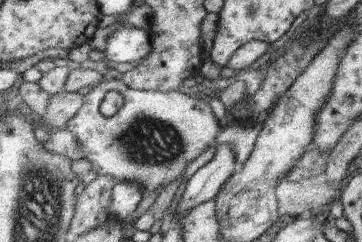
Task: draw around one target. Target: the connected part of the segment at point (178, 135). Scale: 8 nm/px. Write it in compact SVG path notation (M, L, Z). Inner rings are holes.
M107 79L85 94L85 99L81 113L69 121L67 128L77 138L84 158L91 161L92 171L137 183L145 193L155 193L177 181L189 163L218 147L220 121L213 115L211 104L193 98L191 91L135 90L123 79ZM109 91L119 92L125 101L114 116L105 117L101 103Z

